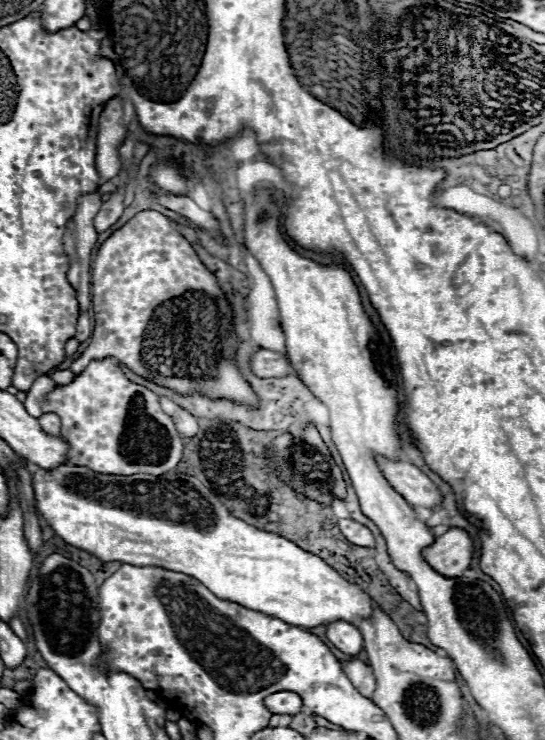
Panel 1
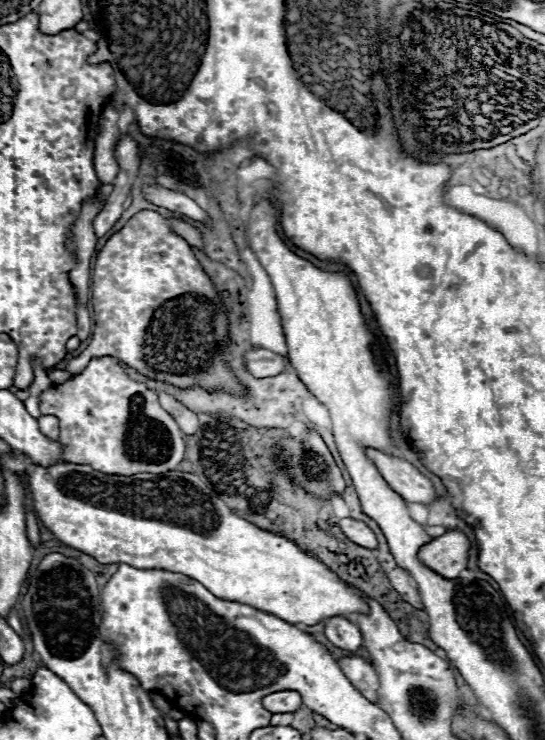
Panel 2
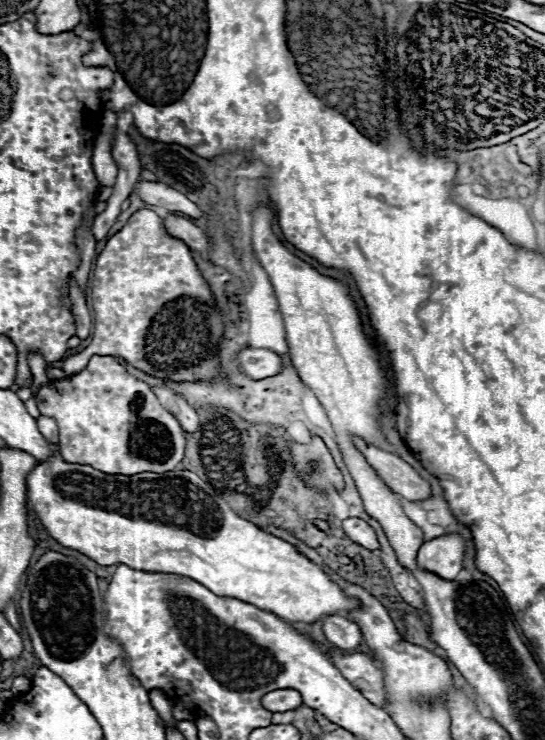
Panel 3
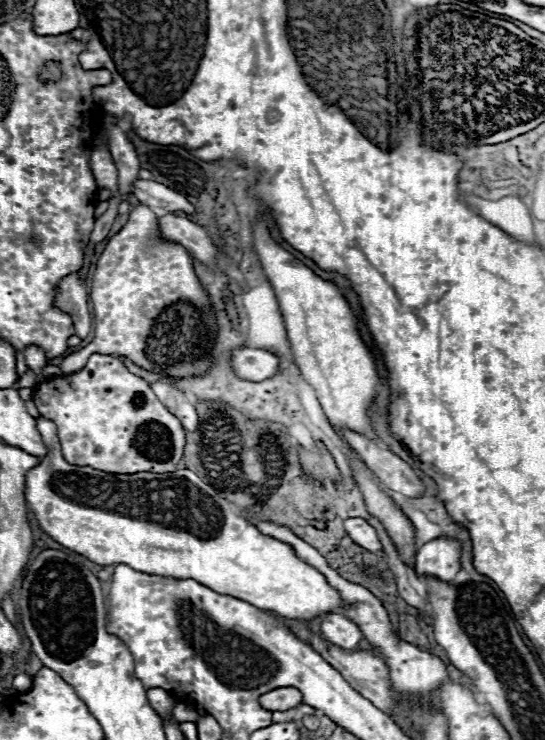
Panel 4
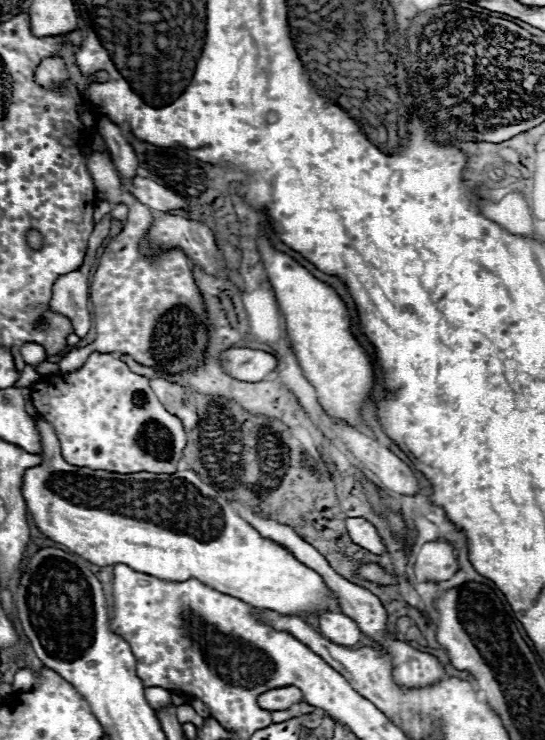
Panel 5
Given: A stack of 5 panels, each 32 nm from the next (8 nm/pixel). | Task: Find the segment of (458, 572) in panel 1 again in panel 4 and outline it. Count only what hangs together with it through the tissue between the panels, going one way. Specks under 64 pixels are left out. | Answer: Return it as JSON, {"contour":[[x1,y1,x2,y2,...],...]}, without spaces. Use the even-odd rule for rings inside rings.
{"contour":[[444,536,430,540,418,550,416,572,450,582,460,572,460,552,462,546,458,544,458,540,450,540]]}

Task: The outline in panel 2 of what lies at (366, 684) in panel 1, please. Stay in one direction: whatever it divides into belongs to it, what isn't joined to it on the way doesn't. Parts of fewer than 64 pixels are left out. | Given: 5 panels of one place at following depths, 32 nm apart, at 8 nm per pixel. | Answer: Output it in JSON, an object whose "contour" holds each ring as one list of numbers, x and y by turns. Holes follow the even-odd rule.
{"contour":[[352,654,348,658,340,658,338,664,340,664,342,672,346,674,346,678,360,690,360,694,364,698,368,698,370,702,376,702,378,676,376,676,374,666,358,654]]}

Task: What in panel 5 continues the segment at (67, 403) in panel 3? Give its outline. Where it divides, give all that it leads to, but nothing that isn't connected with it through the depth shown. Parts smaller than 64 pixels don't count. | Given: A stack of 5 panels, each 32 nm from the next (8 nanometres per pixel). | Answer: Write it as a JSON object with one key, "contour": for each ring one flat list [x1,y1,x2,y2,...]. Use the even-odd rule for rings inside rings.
{"contour":[[94,352,88,356,86,364,80,370,42,376,32,386,32,402,40,418,48,420,54,426,56,436,62,444,62,456,68,464,118,474,174,474,178,470,176,466,186,446,186,432,182,422,160,404,146,378,130,372,128,366,112,354]]}

